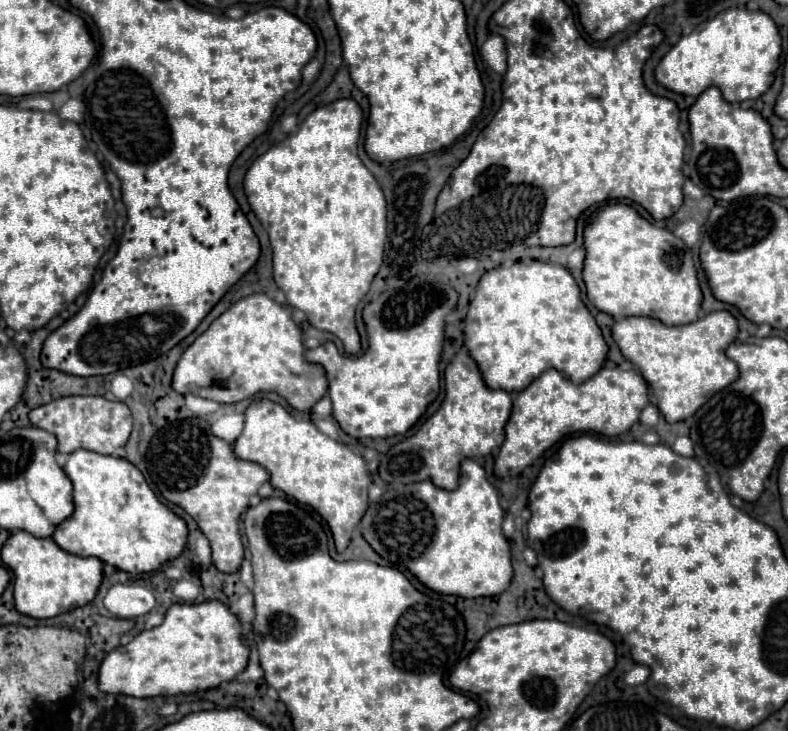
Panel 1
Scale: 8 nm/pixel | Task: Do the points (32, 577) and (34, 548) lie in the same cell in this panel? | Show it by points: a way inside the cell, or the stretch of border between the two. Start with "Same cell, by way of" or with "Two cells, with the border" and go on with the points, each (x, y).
Same cell, by way of (34, 563)

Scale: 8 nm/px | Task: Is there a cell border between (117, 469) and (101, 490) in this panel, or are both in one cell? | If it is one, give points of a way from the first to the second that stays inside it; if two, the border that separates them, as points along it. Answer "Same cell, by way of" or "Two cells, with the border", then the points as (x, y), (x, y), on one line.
Same cell, by way of (109, 485)

